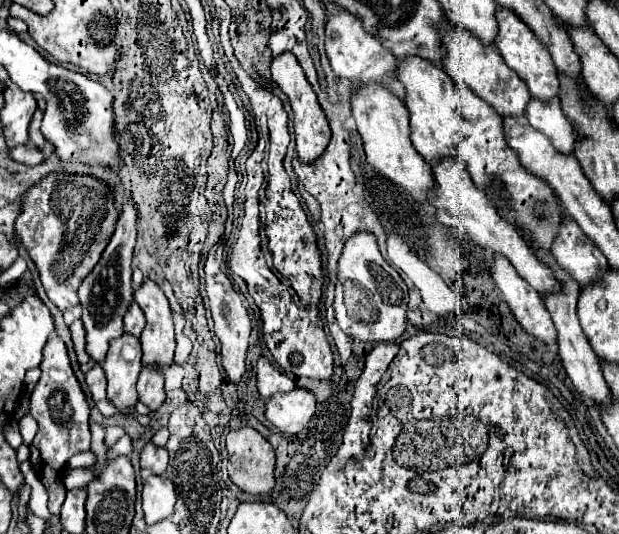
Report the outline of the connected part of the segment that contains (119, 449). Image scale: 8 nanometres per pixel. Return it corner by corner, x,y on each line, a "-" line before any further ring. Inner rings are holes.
125,434
109,452
107,452
107,464
111,462
111,460
115,460
115,458
119,458
119,456
129,456
131,454
131,438

